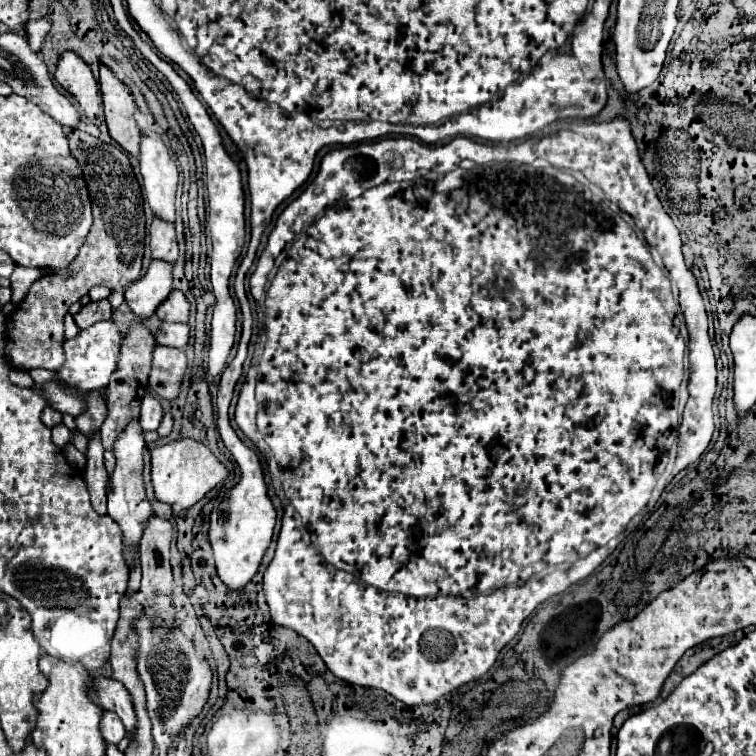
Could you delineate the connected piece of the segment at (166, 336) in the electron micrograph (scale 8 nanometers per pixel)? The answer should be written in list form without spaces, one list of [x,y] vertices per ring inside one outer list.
[[[162,323],[158,333],[156,333],[156,343],[166,345],[166,347],[176,347],[184,349],[188,345],[188,325],[186,323]]]

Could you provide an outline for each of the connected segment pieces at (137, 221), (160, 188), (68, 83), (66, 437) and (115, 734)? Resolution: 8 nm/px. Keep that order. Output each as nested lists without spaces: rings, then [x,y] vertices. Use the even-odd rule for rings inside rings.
[[[68,129],[66,139],[70,143],[70,153],[78,161],[78,167],[82,169],[82,175],[86,179],[94,223],[78,255],[68,265],[70,275],[60,277],[52,273],[34,281],[22,305],[8,319],[6,361],[12,361],[16,369],[24,371],[34,367],[58,371],[66,361],[62,343],[64,315],[68,313],[68,307],[76,303],[82,295],[86,295],[88,289],[94,285],[104,285],[110,289],[130,285],[140,277],[142,267],[146,227],[142,207],[144,201],[126,153],[118,145],[104,143],[82,129]]]
[[[144,135],[140,139],[140,173],[144,177],[144,193],[148,205],[158,217],[166,217],[174,223],[176,219],[176,185],[178,185],[178,169],[172,161],[164,141],[160,137]]]
[[[66,51],[60,55],[54,79],[78,101],[90,121],[102,123],[100,89],[90,67],[76,53]]]
[[[58,423],[58,425],[54,425],[54,429],[52,429],[52,437],[54,437],[54,443],[56,443],[58,447],[64,447],[64,445],[70,441],[70,431],[68,431],[68,427],[66,427],[64,423]]]
[[[104,711],[104,713],[102,713],[100,731],[102,731],[102,737],[104,737],[108,743],[118,743],[118,741],[126,735],[124,725],[122,725],[120,717],[118,717],[114,711]]]

